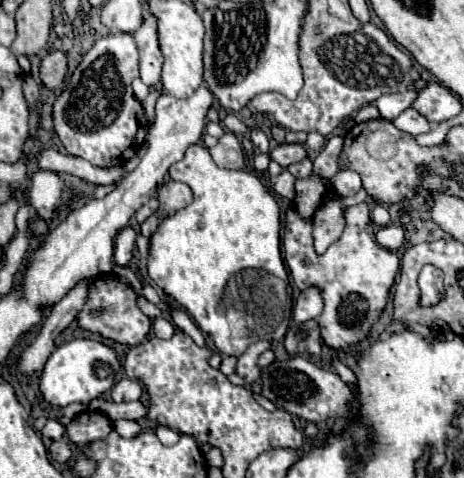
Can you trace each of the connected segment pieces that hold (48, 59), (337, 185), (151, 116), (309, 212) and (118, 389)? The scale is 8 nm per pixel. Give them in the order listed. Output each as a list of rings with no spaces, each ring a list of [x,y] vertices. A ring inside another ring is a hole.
[[[50,51],[40,59],[40,79],[44,87],[54,93],[68,73],[68,55],[64,51]]]
[[[350,169],[338,171],[330,181],[332,181],[334,193],[338,193],[340,197],[352,197],[362,189],[362,179],[358,177],[358,173],[354,173]]]
[[[150,89],[148,97],[146,97],[146,101],[144,101],[144,111],[146,111],[149,126],[152,125],[155,120],[155,105],[158,95],[160,95],[160,93],[158,93],[156,89]]]
[[[310,175],[308,179],[296,181],[294,203],[300,217],[306,217],[306,221],[312,219],[314,211],[318,209],[318,201],[322,201],[322,193],[326,193],[326,185],[330,185],[330,181],[318,175]]]
[[[120,379],[114,387],[112,387],[112,401],[114,403],[122,403],[122,401],[136,401],[142,395],[142,385],[136,379]]]

